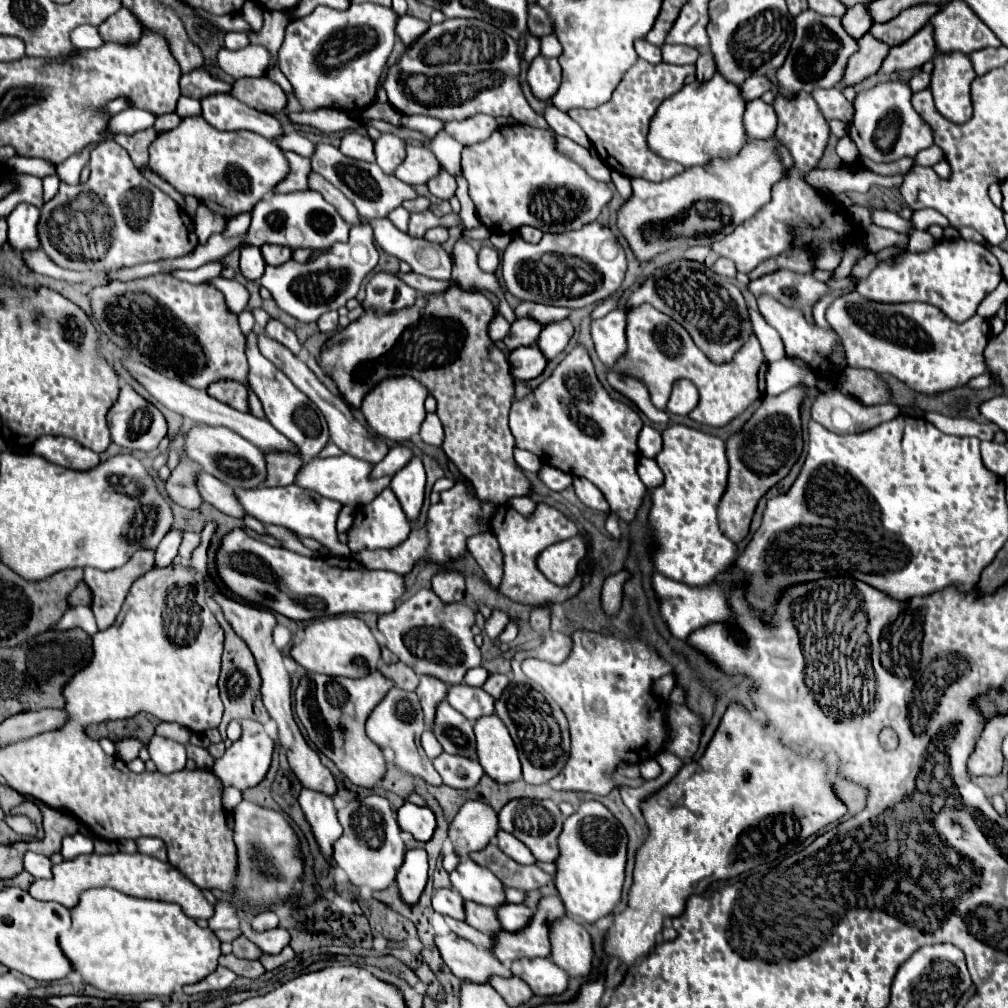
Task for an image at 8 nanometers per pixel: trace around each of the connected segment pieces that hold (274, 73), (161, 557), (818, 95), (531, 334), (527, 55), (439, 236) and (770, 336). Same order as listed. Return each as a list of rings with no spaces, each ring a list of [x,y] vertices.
[[[274,64],[270,70],[268,70],[268,78],[270,80],[274,80],[286,94],[290,94],[292,96],[292,86],[288,84],[288,80],[286,80],[286,76],[280,72],[280,68],[278,68],[278,64]]]
[[[170,530],[164,540],[158,544],[156,548],[156,564],[158,568],[164,568],[172,562],[172,558],[176,558],[178,554],[178,548],[180,548],[180,540],[182,540],[182,534],[184,530]]]
[[[834,86],[834,88],[816,88],[812,92],[814,100],[818,102],[822,114],[826,120],[832,120],[832,118],[838,118],[842,122],[850,122],[852,116],[854,116],[854,106],[852,102],[848,102],[842,94],[842,88],[840,86]]]
[[[518,318],[512,324],[512,328],[510,328],[508,336],[504,338],[504,342],[510,350],[516,350],[520,346],[532,346],[532,344],[536,344],[540,330],[542,330],[540,322],[536,322],[532,318]]]
[[[530,34],[530,36],[526,38],[526,52],[524,52],[524,60],[526,60],[526,62],[532,62],[536,54],[540,54],[540,38],[536,38],[536,36]]]
[[[444,226],[430,228],[430,230],[424,234],[424,240],[432,242],[432,244],[444,244],[444,242],[448,240],[448,228],[444,228]]]
[[[750,308],[750,324],[752,324],[752,332],[760,340],[762,350],[764,350],[768,360],[780,360],[786,356],[780,334],[770,324],[766,324],[766,320],[760,316],[758,310]]]

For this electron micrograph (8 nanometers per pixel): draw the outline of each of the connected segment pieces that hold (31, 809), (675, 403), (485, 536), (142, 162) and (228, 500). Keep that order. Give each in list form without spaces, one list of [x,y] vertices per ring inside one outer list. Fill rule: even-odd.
[[[32,802],[20,804],[20,808],[14,808],[12,812],[14,812],[14,814],[26,814],[26,816],[30,816],[30,818],[36,822],[38,832],[40,832],[40,836],[42,836],[42,812],[40,812],[40,808],[38,808],[36,804],[32,804]]]
[[[676,380],[672,388],[672,396],[668,400],[666,410],[674,414],[688,414],[698,404],[698,390],[690,380]]]
[[[482,532],[480,536],[468,538],[468,552],[474,556],[478,566],[482,568],[486,580],[498,588],[502,580],[502,554],[498,542],[490,532]]]
[[[136,132],[136,134],[114,134],[110,136],[114,142],[118,142],[124,150],[128,150],[132,162],[136,164],[136,170],[142,172],[148,166],[148,146],[158,134],[146,134],[146,132]]]
[[[204,472],[204,474],[198,476],[198,490],[200,490],[200,494],[204,496],[206,502],[210,502],[212,506],[216,506],[224,514],[234,516],[234,518],[240,518],[240,520],[248,516],[244,512],[244,508],[240,508],[234,490],[228,488],[228,484],[216,480],[212,474],[206,474]]]

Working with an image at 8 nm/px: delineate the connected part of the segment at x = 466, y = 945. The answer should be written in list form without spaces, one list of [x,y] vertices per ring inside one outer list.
[[[454,932],[438,934],[436,946],[446,966],[460,980],[486,984],[492,976],[504,976],[504,978],[512,976],[512,972],[506,966],[502,966],[494,954],[488,954],[488,950],[478,946],[474,948],[474,944],[456,936]]]

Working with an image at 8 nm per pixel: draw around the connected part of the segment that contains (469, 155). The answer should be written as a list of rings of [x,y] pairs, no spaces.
[[[524,124],[500,126],[488,140],[466,146],[462,150],[462,172],[468,180],[468,194],[476,206],[480,222],[496,234],[512,234],[522,226],[540,228],[544,234],[558,234],[580,230],[584,224],[594,222],[602,208],[612,200],[612,190],[586,174],[586,170],[572,158],[556,150],[556,134],[552,130],[532,128]]]

